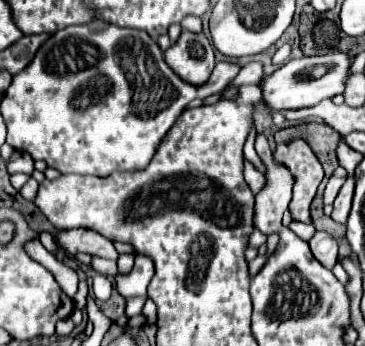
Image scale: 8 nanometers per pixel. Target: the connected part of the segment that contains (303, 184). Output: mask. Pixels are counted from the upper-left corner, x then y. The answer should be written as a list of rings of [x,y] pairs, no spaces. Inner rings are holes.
[[[293,139],[289,143],[279,143],[275,151],[275,159],[279,163],[287,165],[291,173],[295,175],[295,187],[293,187],[293,199],[289,203],[291,217],[295,221],[303,221],[311,225],[309,205],[317,193],[317,187],[323,179],[323,167],[307,141]]]

